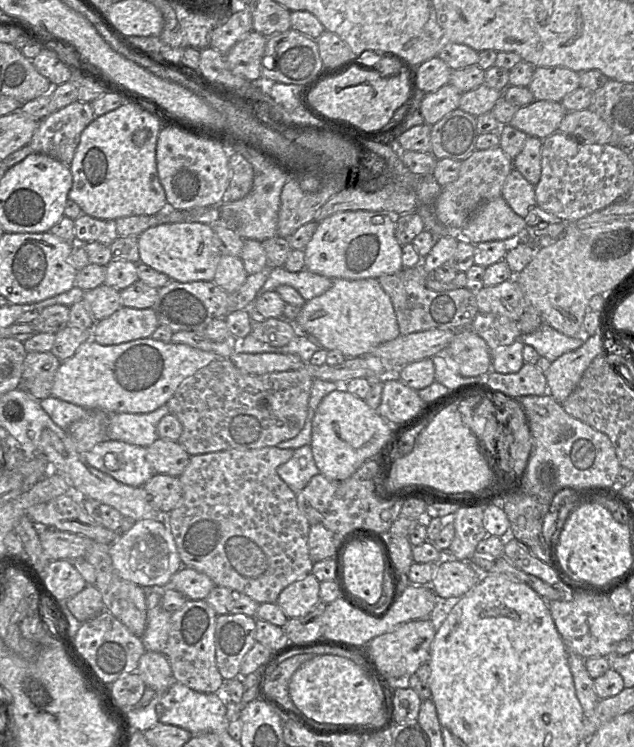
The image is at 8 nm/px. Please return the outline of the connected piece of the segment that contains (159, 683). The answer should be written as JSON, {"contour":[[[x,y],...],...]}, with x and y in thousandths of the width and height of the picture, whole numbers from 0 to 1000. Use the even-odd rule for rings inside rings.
{"contour":[[[229,871],[219,882],[218,893],[213,900],[222,905],[230,920],[240,921],[248,929],[260,928],[276,913],[265,881],[257,874]]]}

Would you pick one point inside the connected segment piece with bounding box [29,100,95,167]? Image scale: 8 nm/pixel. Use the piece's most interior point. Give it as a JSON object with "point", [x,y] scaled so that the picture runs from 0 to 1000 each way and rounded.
{"point":[91,181]}

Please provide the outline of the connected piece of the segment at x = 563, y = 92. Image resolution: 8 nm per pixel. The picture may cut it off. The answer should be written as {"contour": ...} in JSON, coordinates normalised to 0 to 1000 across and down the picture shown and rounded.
{"contour":[[[844,90],[834,120],[844,134],[885,137],[897,124],[915,116],[913,98],[891,90]]]}

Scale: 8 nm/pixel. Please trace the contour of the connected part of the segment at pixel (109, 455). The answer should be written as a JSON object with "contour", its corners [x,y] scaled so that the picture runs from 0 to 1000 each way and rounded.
{"contour":[[[185,589],[151,594],[134,613],[145,625],[210,652],[224,652],[244,635],[230,616],[229,598]]]}

